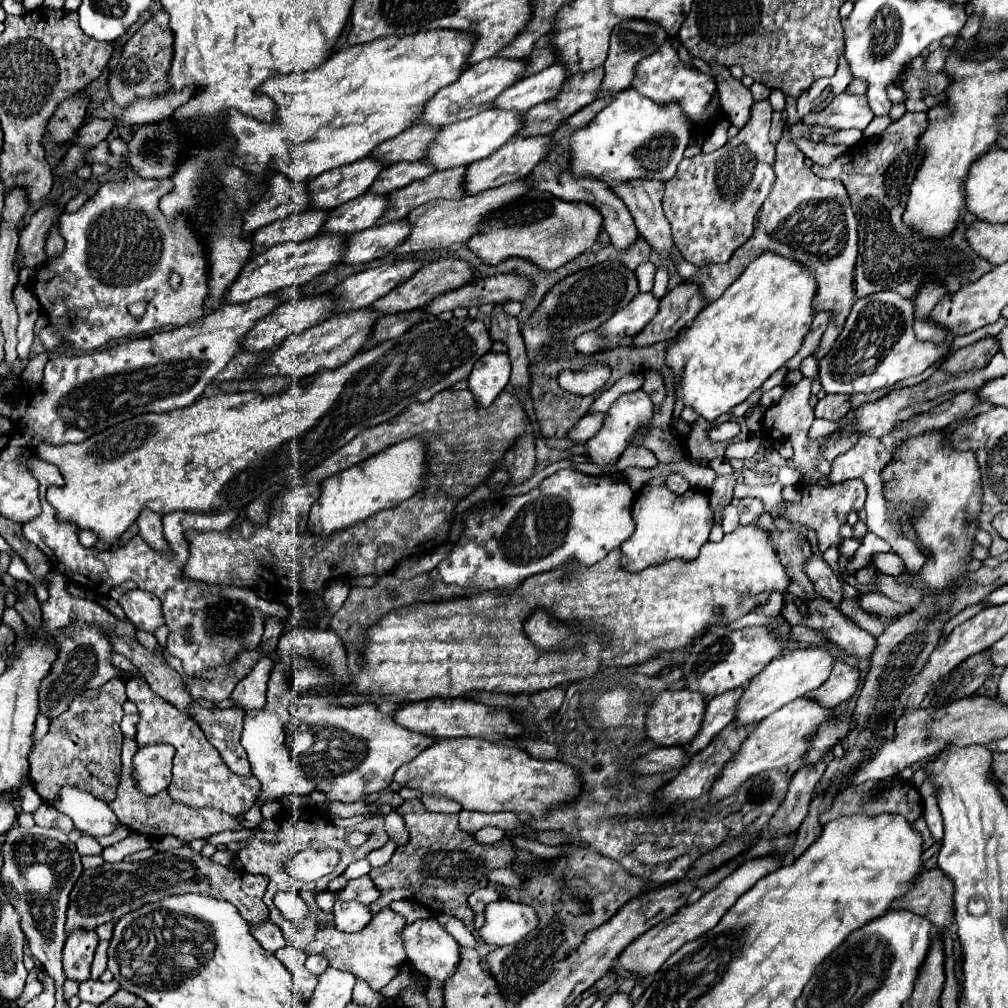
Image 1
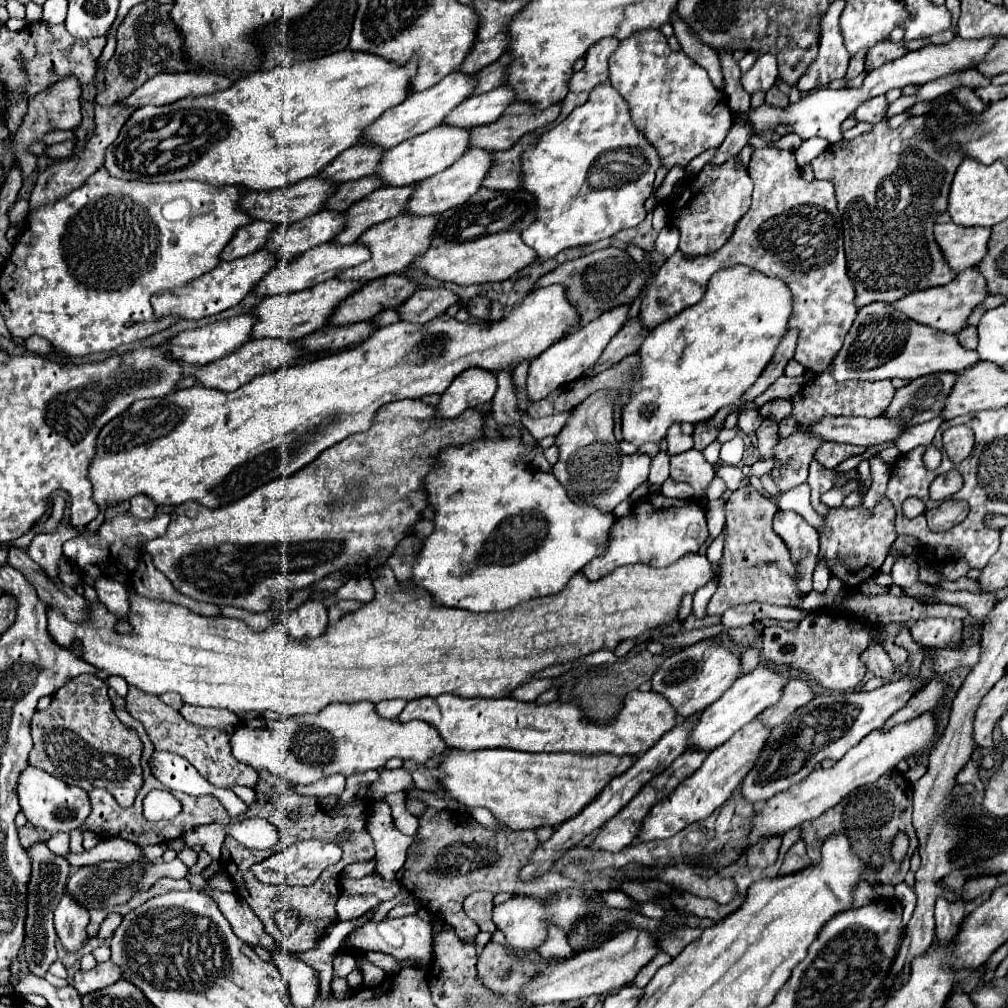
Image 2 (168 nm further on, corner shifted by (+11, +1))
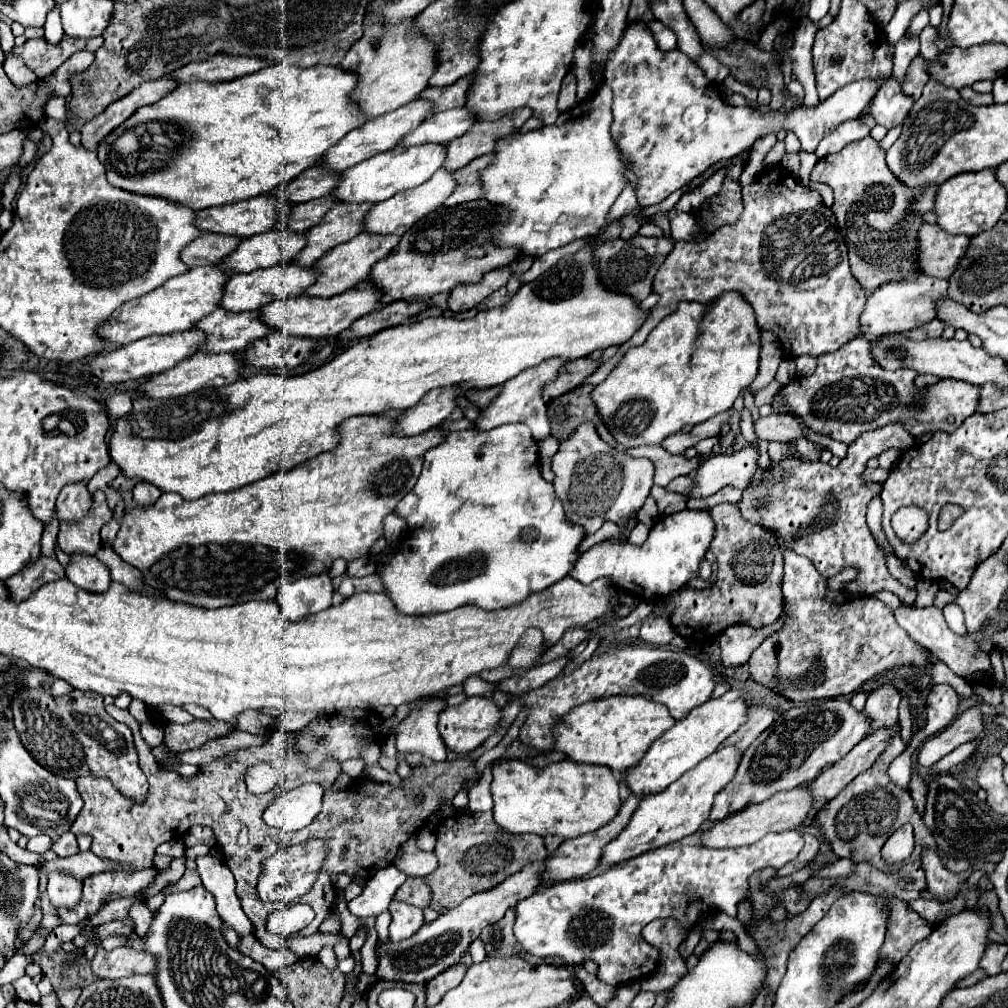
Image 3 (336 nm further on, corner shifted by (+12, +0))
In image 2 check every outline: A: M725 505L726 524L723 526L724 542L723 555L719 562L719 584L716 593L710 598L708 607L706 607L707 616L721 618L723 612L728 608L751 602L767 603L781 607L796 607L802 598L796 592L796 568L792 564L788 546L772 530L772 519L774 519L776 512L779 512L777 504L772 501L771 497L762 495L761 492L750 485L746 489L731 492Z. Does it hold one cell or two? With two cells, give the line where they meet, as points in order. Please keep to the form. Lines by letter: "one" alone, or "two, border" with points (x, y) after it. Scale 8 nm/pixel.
A: one

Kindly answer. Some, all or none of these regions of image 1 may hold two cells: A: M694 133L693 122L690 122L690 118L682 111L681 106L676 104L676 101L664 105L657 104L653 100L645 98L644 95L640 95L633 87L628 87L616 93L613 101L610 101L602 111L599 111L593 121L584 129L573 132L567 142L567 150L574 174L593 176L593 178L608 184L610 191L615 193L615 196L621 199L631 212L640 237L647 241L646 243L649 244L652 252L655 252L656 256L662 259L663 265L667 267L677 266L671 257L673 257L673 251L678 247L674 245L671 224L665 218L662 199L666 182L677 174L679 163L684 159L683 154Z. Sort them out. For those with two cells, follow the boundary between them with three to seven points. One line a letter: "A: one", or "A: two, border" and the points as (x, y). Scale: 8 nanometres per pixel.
A: two, border (665, 182), (662, 179), (630, 178), (613, 181), (608, 184)

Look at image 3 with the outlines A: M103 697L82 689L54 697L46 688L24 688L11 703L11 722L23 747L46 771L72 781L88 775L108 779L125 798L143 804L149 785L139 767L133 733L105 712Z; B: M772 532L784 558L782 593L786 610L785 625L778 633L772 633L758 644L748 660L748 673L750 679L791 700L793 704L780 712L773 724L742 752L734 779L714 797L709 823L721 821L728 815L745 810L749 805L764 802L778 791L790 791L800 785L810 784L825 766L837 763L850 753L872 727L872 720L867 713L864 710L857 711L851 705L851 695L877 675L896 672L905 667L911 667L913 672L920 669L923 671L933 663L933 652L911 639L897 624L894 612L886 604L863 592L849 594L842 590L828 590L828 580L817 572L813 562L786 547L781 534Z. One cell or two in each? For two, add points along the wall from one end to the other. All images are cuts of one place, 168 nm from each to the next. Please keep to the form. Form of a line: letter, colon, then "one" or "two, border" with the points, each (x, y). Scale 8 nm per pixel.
A: one
B: two, border (848, 697), (842, 695), (793, 703)

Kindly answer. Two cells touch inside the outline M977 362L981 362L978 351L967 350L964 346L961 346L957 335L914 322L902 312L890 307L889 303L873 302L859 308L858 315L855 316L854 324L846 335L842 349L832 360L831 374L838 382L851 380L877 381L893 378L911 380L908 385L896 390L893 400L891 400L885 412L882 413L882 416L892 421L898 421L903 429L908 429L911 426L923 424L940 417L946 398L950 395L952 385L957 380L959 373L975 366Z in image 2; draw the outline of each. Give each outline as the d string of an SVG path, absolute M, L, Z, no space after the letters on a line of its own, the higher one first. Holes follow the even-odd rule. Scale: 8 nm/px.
M873 302L859 308L842 349L832 360L831 374L838 382L893 378L914 380L927 374L964 372L977 362L981 362L978 351L961 346L957 335L914 322L890 307L889 303Z
M942 372L911 380L908 385L896 390L882 416L898 421L903 429L940 417L958 375Z

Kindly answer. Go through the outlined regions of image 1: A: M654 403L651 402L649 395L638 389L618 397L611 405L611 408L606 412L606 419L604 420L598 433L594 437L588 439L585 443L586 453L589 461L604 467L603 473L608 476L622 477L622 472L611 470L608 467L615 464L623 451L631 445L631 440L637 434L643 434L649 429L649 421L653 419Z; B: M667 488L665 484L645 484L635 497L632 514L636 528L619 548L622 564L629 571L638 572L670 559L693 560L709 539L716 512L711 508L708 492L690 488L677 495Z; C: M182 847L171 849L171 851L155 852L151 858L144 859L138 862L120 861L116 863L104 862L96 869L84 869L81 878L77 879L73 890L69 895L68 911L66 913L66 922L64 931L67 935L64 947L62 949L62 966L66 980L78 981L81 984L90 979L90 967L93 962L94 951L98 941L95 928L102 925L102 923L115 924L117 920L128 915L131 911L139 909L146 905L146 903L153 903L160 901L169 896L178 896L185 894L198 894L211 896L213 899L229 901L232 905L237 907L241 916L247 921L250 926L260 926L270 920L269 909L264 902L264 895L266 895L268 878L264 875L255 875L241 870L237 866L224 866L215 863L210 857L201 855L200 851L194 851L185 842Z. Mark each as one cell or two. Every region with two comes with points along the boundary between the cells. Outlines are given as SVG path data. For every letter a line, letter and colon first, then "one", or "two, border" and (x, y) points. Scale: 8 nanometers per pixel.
A: one
B: one
C: two, border (93, 930), (81, 930), (78, 928), (66, 934)

